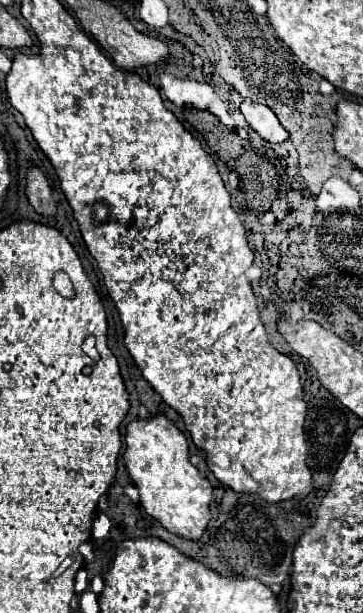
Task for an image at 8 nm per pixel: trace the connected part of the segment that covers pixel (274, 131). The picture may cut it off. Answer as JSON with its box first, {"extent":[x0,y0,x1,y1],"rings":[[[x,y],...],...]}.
{"extent":[240,101,288,143],"rings":[[[244,101],[240,105],[240,111],[244,115],[244,119],[248,121],[248,125],[264,139],[270,143],[282,143],[288,139],[286,129],[280,125],[276,113],[262,103],[252,103],[252,101]]]}

